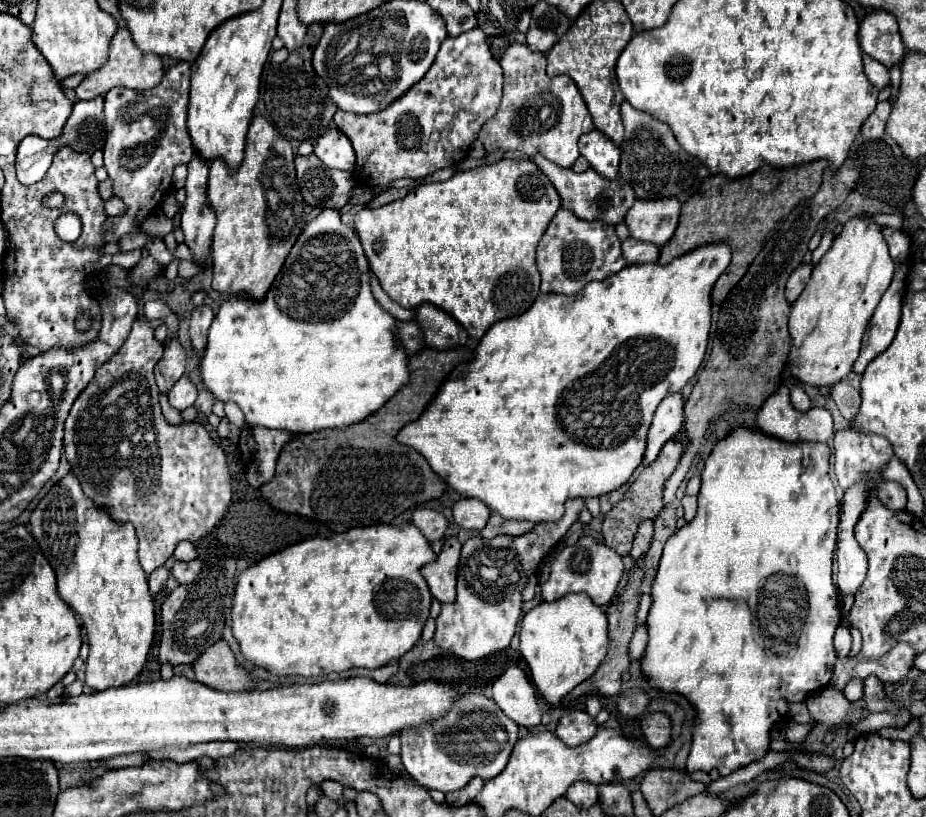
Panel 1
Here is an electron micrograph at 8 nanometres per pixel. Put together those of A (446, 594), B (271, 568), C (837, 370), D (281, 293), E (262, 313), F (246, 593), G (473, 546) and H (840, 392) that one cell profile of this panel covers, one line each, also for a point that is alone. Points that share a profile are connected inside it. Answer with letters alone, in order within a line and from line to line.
A
B F
C
D E
G
H

